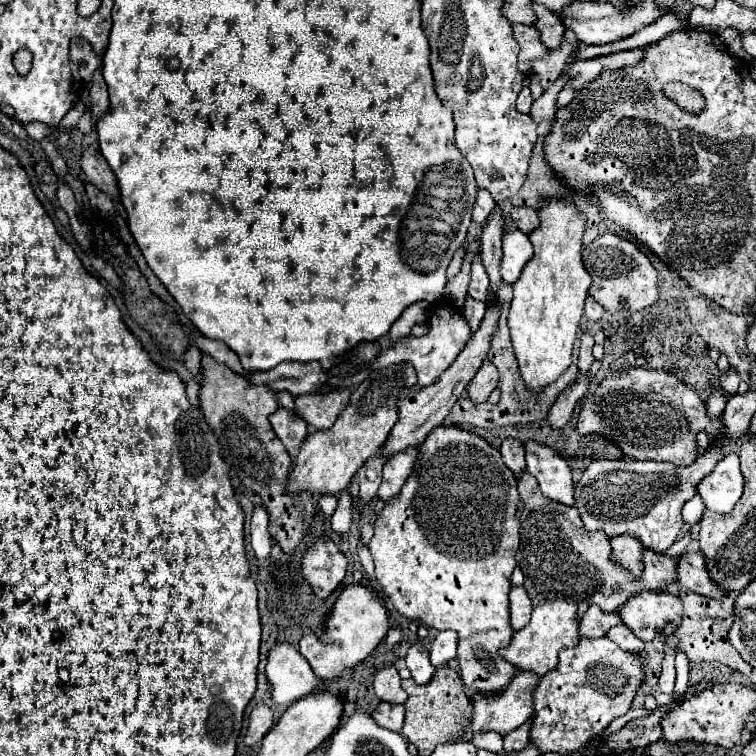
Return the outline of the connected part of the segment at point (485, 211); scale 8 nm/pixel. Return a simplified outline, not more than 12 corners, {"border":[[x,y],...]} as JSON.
{"border":[[478,189],[472,219],[482,225],[494,209],[486,189]]}

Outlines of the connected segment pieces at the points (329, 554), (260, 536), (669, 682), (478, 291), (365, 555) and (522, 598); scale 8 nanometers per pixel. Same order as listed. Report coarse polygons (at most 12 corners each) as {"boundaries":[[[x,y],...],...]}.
{"boundaries":[[[322,535],[306,549],[302,575],[320,599],[342,583],[348,561]],[[266,509],[252,515],[250,543],[256,559],[270,559],[274,539]],[[664,647],[660,691],[674,691],[674,649]],[[480,261],[472,265],[468,295],[488,299],[488,275]],[[358,543],[358,555],[368,577],[374,579],[375,567],[368,546]],[[524,587],[510,591],[510,625],[528,625],[532,601]]]}

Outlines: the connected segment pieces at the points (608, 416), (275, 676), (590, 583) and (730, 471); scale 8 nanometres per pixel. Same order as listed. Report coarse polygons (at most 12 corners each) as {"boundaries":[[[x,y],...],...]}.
{"boundaries":[[[666,371],[606,375],[580,405],[640,461],[690,465],[714,439],[696,391]],[[292,643],[270,649],[274,705],[292,705],[322,681]],[[528,471],[516,561],[544,599],[616,613],[678,581],[678,557],[610,559],[604,531]],[[728,453],[698,483],[708,511],[730,513],[744,491],[740,457]]]}

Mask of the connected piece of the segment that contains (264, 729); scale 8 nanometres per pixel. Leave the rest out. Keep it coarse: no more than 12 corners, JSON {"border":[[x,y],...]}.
{"border":[[258,703],[248,717],[246,745],[258,745],[274,725],[274,713]]}

